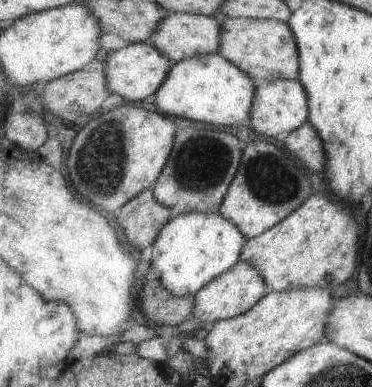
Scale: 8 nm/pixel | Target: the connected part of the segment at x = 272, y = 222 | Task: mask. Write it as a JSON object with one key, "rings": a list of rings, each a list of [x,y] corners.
{"rings":[[[257,139],[257,142],[251,142],[245,147],[240,170],[237,171],[218,213],[224,216],[225,220],[237,224],[248,239],[263,234],[285,220],[310,197],[313,190],[311,176],[305,171],[306,166],[289,153],[289,149],[279,148],[264,139]]]}

